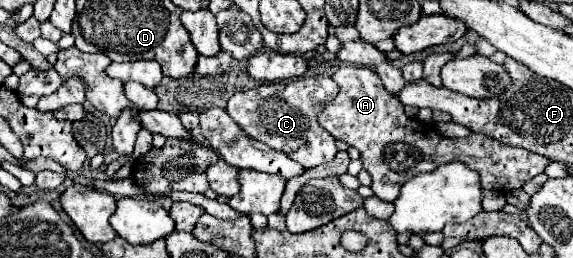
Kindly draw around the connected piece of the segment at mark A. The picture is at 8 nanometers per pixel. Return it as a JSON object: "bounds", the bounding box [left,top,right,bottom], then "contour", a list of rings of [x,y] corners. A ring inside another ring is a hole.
{"bounds":[318,66,548,202],"contour":[[[340,66],[332,80],[340,86],[340,92],[318,116],[318,122],[334,138],[340,138],[360,150],[360,160],[364,164],[364,170],[370,172],[372,190],[380,200],[394,202],[406,180],[422,172],[432,172],[440,164],[450,164],[456,160],[464,162],[468,168],[480,174],[482,188],[496,192],[520,188],[526,180],[544,172],[548,164],[548,158],[540,154],[512,148],[484,134],[470,132],[466,138],[446,138],[438,134],[438,130],[430,126],[426,128],[416,118],[408,118],[404,114],[404,106],[400,104],[398,96],[392,96],[376,76],[376,72],[370,68]],[[408,146],[420,152],[420,160],[412,160],[408,156]]]}

